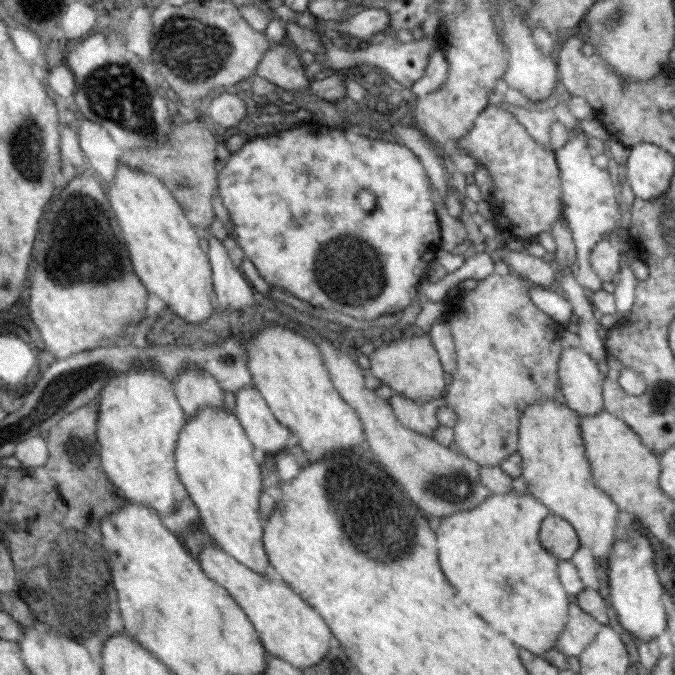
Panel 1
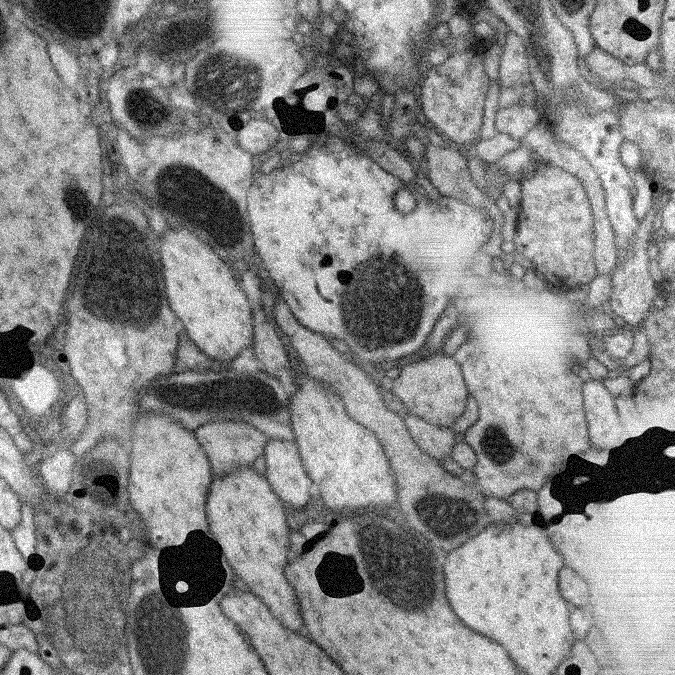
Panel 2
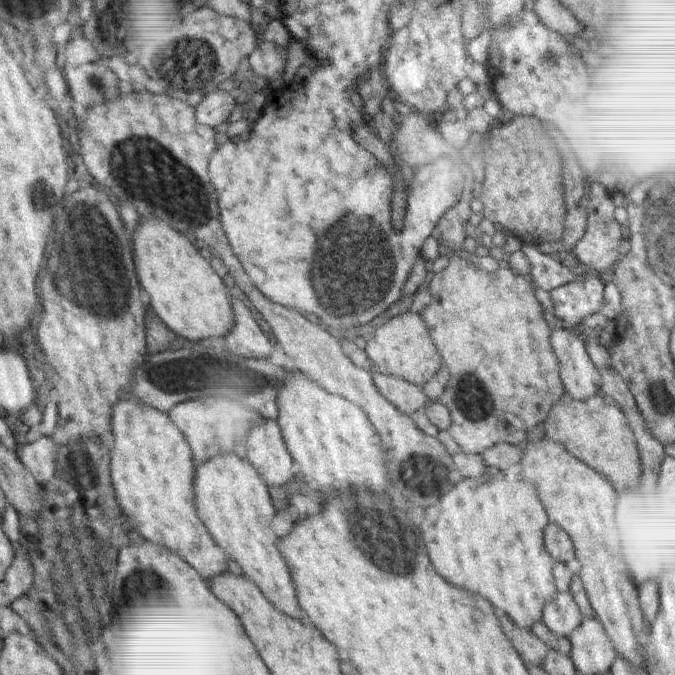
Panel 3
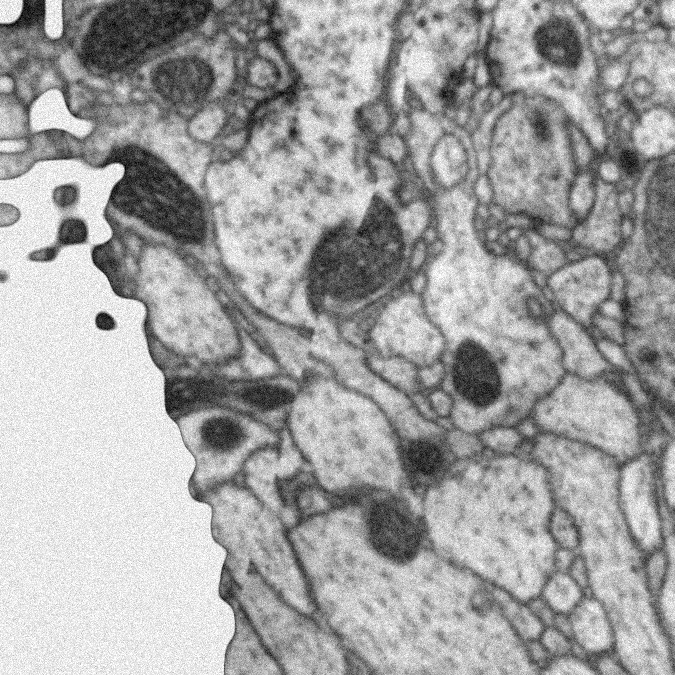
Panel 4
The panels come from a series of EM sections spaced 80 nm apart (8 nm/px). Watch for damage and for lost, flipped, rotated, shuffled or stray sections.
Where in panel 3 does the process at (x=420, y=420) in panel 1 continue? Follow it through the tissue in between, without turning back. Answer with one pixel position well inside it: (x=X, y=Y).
(x=411, y=398)

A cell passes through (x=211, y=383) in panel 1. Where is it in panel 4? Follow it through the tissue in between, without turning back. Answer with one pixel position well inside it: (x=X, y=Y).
(x=215, y=442)

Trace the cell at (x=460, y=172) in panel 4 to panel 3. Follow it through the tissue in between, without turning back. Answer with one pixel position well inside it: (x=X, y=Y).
(x=309, y=210)

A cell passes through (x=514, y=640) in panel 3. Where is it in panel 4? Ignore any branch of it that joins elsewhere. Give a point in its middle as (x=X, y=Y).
(x=530, y=629)

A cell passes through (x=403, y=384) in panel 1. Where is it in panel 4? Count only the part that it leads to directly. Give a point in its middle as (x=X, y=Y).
(x=402, y=331)

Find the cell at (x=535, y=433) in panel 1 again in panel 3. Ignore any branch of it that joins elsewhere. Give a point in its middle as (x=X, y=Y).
(x=577, y=497)

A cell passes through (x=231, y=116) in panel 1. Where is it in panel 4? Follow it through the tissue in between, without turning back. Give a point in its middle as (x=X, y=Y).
(x=207, y=125)

